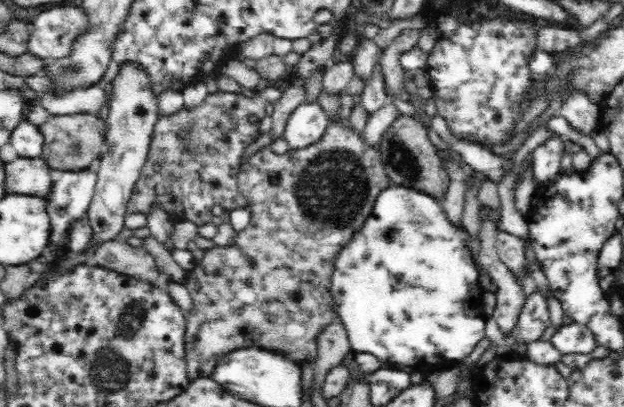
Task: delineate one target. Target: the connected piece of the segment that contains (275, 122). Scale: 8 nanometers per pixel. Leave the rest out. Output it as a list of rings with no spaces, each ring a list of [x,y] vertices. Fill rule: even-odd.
[[[302,85],[287,87],[281,97],[273,104],[271,143],[283,137],[288,117],[298,105],[305,102],[305,89]]]

